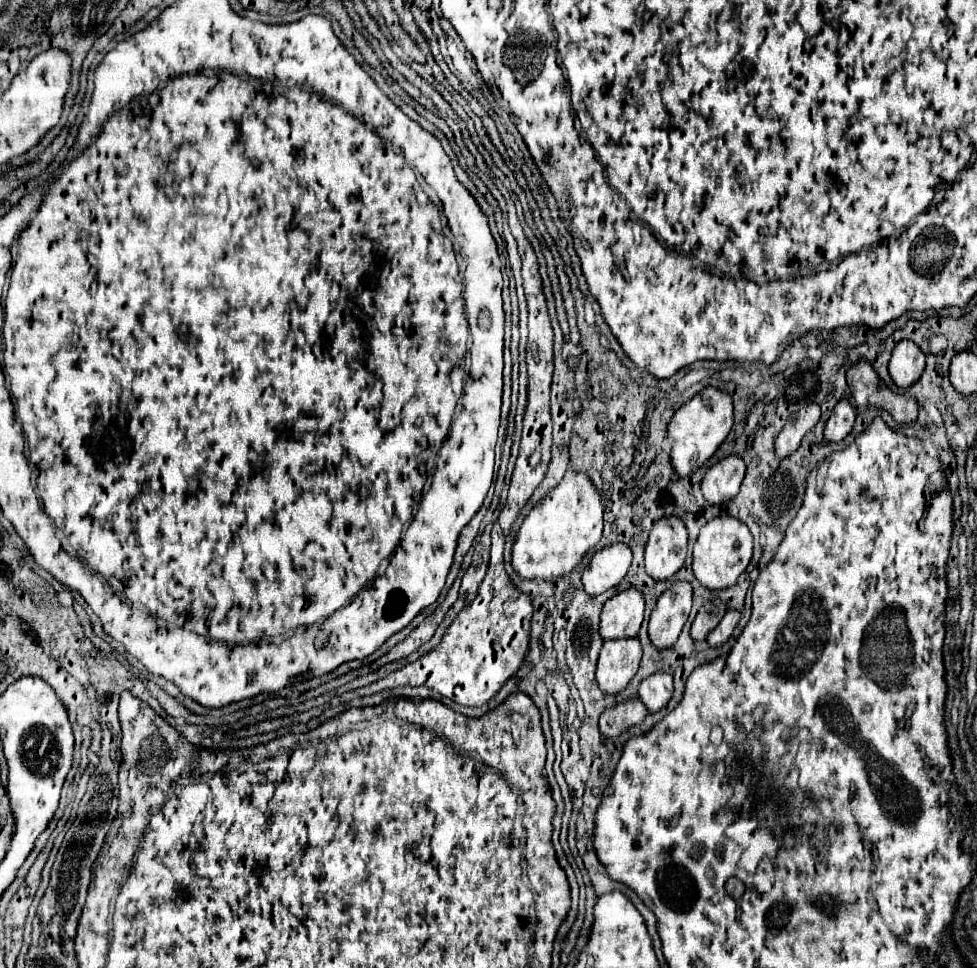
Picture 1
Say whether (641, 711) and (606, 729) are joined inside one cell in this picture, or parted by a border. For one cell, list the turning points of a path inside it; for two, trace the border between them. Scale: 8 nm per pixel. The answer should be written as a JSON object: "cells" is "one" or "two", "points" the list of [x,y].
{"cells":"one","points":[[608,731]]}

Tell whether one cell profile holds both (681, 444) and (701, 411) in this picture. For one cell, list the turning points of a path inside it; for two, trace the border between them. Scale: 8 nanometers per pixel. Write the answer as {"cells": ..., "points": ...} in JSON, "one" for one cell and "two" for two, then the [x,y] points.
{"cells":"one","points":[[692,429]]}

